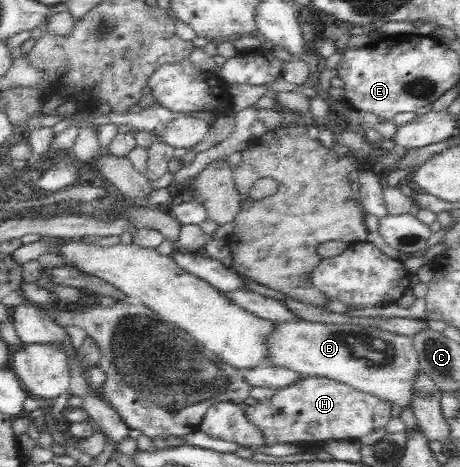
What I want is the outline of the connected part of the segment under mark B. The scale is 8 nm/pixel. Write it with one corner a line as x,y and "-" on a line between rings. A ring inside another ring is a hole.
306,320
293,321
293,322
282,322
275,323
275,330
269,337
269,350
270,350
270,365
273,366
284,366
285,368
292,369
296,373
299,373
305,377
325,377
326,379
337,381
349,385
350,387
361,391
362,393
370,394
371,396
377,397
382,401
388,402
390,407
398,407
398,409
404,411
405,409
413,409
411,405
413,400
413,385
416,376
420,373
418,353
413,346
413,339
410,337
404,337
402,335
396,335
387,331
379,330
378,328
366,328
366,326
356,324
327,324
327,323
316,323

